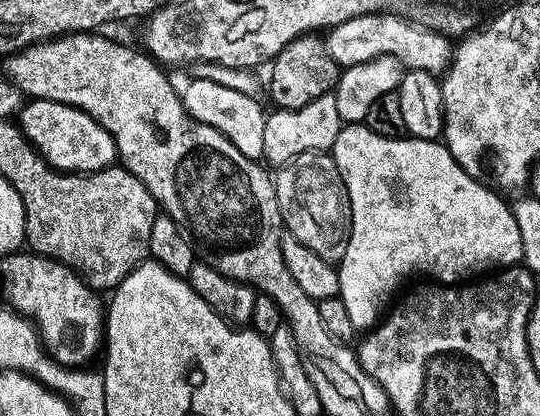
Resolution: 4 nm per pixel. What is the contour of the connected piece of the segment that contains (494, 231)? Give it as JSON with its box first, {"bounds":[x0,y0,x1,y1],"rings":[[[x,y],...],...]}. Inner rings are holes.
{"bounds":[332,124,522,331],"rings":[[[346,124],[336,136],[332,157],[344,180],[344,188],[352,208],[352,228],[350,229],[348,248],[344,252],[342,261],[337,263],[336,269],[338,272],[338,297],[344,300],[344,308],[348,308],[348,317],[352,320],[355,331],[369,331],[383,317],[384,311],[387,309],[386,301],[401,288],[402,281],[412,277],[413,274],[427,274],[430,277],[427,279],[438,284],[462,284],[475,276],[482,276],[487,272],[497,271],[499,268],[516,266],[522,262],[520,228],[516,228],[516,216],[508,202],[506,206],[505,200],[502,199],[505,197],[501,193],[495,192],[489,185],[481,186],[474,174],[464,172],[464,168],[460,168],[460,164],[456,164],[456,160],[450,155],[450,149],[441,141],[429,142],[409,136],[384,139],[370,131],[365,124]]]}

